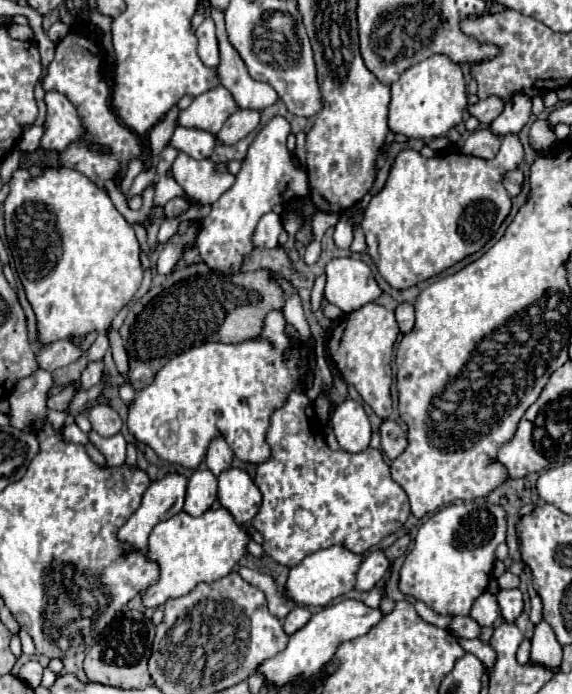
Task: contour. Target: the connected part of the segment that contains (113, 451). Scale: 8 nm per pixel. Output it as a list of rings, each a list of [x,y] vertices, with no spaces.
[[[96,431],[88,434],[89,441],[104,454],[108,466],[122,466],[126,460],[126,440],[122,434],[116,434],[112,438],[103,438]]]

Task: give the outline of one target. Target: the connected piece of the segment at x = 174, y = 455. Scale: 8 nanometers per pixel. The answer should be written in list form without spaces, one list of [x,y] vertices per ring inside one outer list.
[[[270,310],[264,318],[260,336],[254,340],[244,340],[238,344],[205,342],[168,360],[156,372],[152,384],[138,390],[128,406],[128,432],[136,442],[150,446],[158,458],[190,470],[196,470],[204,462],[208,444],[218,436],[228,442],[236,458],[242,462],[262,464],[270,458],[270,446],[266,442],[270,416],[286,404],[290,392],[304,392],[308,352],[310,350],[306,346],[296,346],[292,338],[286,336],[286,320],[282,310]]]

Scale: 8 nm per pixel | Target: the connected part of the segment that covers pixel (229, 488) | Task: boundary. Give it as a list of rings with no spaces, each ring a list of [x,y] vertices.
[[[230,468],[218,476],[218,502],[232,514],[236,524],[246,524],[256,516],[262,494],[244,470]]]

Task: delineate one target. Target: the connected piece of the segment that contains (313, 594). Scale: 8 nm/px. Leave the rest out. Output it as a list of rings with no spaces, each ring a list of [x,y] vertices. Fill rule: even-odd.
[[[332,546],[332,548],[326,548],[326,550],[320,550],[320,552],[306,556],[300,564],[296,564],[290,570],[288,584],[286,584],[288,598],[292,598],[300,604],[306,604],[306,606],[330,604],[334,598],[348,594],[354,588],[354,584],[356,584],[354,578],[356,578],[360,564],[362,564],[362,558],[364,558],[362,554],[354,554],[344,546]]]

